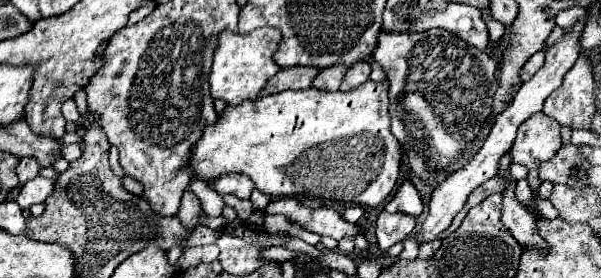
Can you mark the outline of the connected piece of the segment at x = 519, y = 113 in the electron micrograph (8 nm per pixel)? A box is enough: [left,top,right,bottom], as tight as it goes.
[421,19,585,241]

